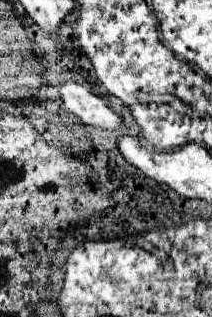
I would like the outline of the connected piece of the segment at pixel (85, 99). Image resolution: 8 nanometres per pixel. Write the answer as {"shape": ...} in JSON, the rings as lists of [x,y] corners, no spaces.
{"shape":[[[63,82],[59,86],[59,92],[61,92],[61,100],[63,100],[65,110],[79,116],[81,122],[95,126],[95,128],[103,128],[103,130],[123,130],[125,128],[121,116],[115,114],[105,104],[103,98],[95,96],[93,92],[89,92],[81,84]]]}

